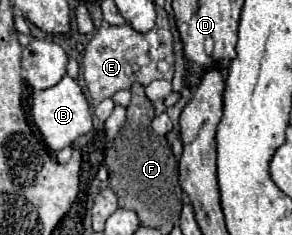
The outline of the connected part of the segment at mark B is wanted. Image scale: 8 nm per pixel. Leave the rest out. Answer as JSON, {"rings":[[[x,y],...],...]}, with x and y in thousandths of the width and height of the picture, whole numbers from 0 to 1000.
{"rings":[[[233,315],[199,357],[116,400],[110,502],[130,536],[130,553],[144,562],[158,613],[178,638],[212,638],[219,621],[240,621],[247,604],[260,604],[281,570],[295,570],[315,545],[315,485],[308,485],[295,409],[288,409],[274,357],[253,332],[240,332]]]}

